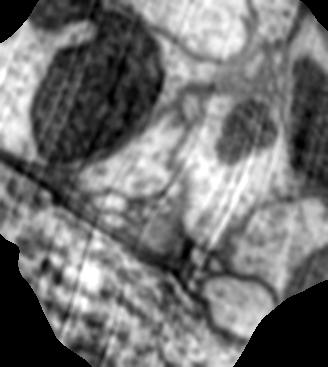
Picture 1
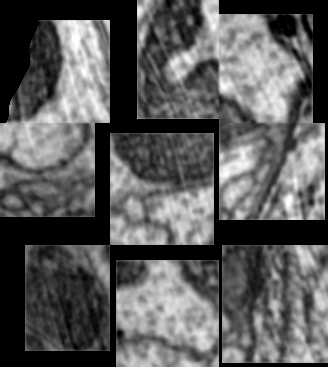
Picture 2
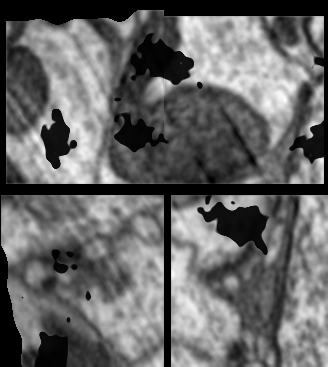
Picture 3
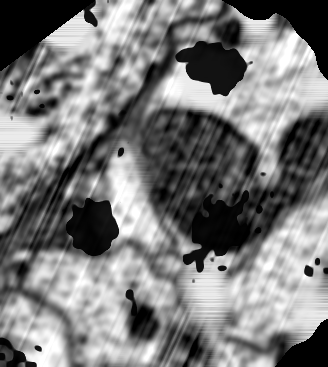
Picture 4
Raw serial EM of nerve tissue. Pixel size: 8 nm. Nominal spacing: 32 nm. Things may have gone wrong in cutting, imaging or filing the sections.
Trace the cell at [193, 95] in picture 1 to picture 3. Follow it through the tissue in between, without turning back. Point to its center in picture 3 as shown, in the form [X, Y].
[145, 225]

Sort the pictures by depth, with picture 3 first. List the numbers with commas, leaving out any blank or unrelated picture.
3, 4, 2, 1

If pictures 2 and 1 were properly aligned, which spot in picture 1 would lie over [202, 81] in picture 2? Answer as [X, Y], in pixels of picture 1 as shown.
[75, 61]

